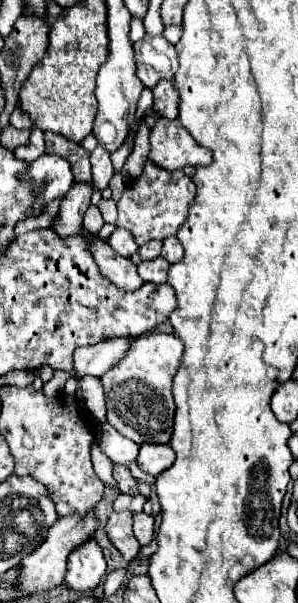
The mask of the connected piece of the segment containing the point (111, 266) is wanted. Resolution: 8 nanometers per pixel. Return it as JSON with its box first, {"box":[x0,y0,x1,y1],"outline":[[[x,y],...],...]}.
{"box":[80,229,142,291],"outline":[[[84,229],[80,231],[80,237],[88,243],[88,251],[92,251],[92,257],[96,259],[96,265],[100,267],[104,277],[108,277],[116,287],[134,291],[142,285],[136,265],[130,259],[116,255],[112,247],[108,247],[108,241],[102,241],[96,235],[88,235],[88,231]]]}

